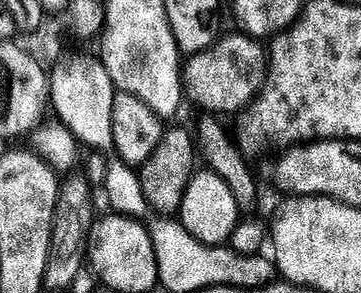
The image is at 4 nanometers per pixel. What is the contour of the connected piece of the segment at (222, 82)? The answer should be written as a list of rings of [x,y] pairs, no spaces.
[[[246,35],[239,37],[227,37],[216,40],[210,49],[204,53],[196,53],[186,58],[182,66],[183,84],[188,98],[191,97],[197,104],[201,105],[208,114],[223,115],[219,113],[239,113],[243,108],[250,106],[252,102],[262,93],[264,85],[267,83],[267,66],[269,64],[269,53],[266,48],[263,49],[258,40]]]

